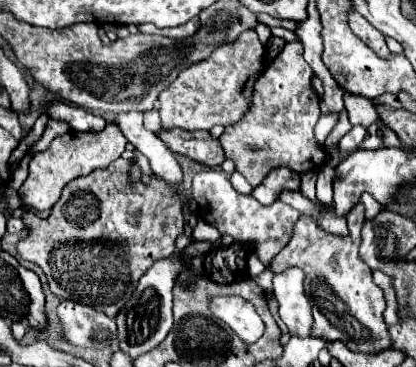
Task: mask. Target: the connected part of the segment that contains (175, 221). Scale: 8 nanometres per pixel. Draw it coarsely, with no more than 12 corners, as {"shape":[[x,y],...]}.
{"shape":[[136,161],[70,181],[16,247],[116,317],[176,251],[182,205]]}

